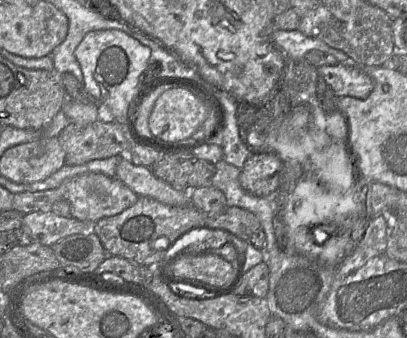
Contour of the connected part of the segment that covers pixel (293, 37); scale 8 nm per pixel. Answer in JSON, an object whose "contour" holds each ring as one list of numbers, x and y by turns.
{"contour":[[275,29,273,41,287,59,303,59,308,52,318,50,334,56,338,63,351,63,350,58,343,51,330,47,321,40,308,37,299,30]]}

